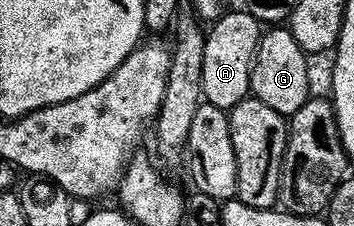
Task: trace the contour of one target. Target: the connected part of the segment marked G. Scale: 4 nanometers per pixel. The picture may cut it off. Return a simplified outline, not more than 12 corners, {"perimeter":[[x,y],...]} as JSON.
{"perimeter":[[280,24],[252,61],[251,97],[285,116],[310,97],[309,55]]}

